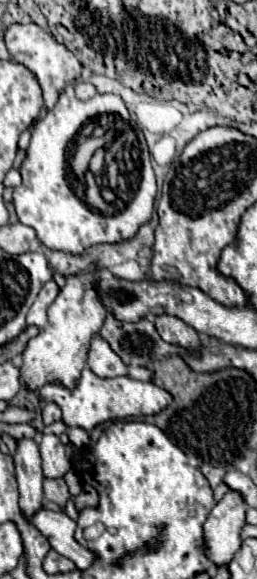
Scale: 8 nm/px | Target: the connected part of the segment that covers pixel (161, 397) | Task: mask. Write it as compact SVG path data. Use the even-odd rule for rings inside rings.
M90 368L82 370L80 380L74 388L66 388L62 384L44 384L40 388L42 400L52 400L62 408L62 420L66 426L80 426L86 432L92 432L96 424L108 420L124 420L132 416L150 416L162 412L170 402L172 394L154 382L140 382L128 376L118 378L98 378Z

